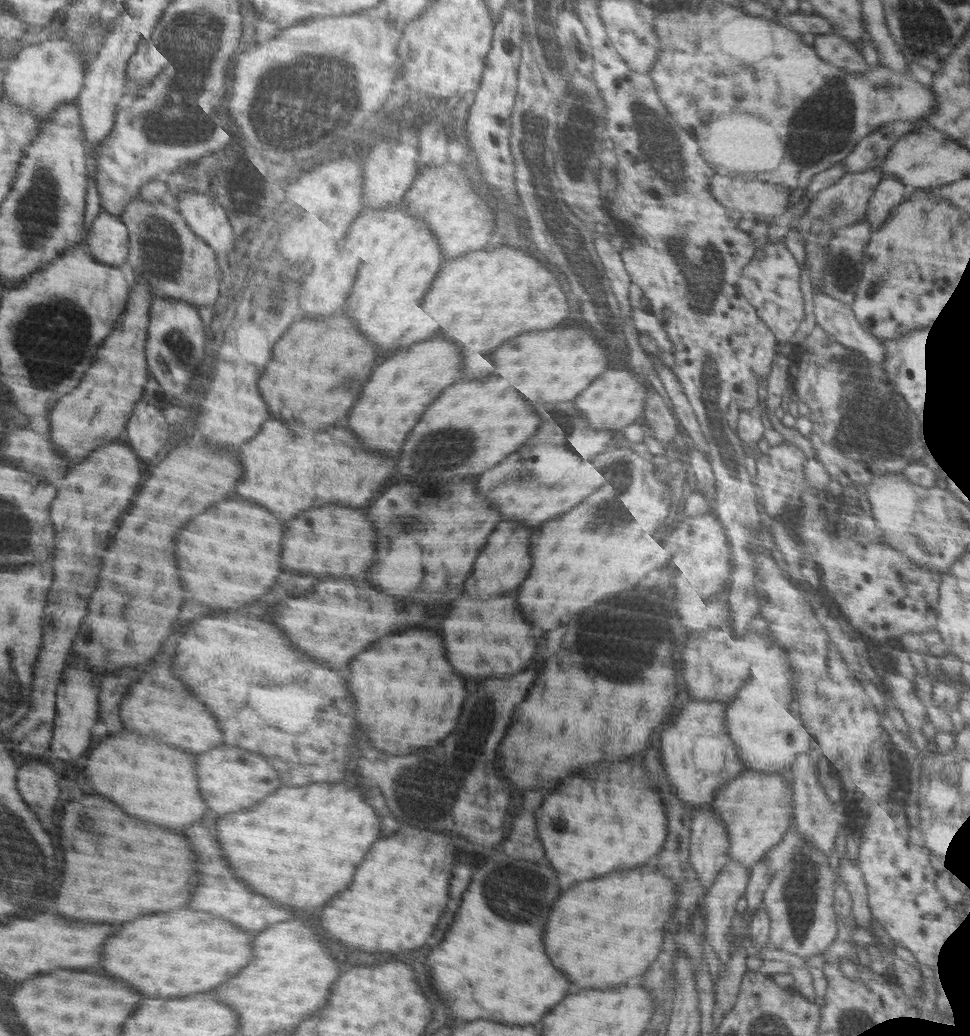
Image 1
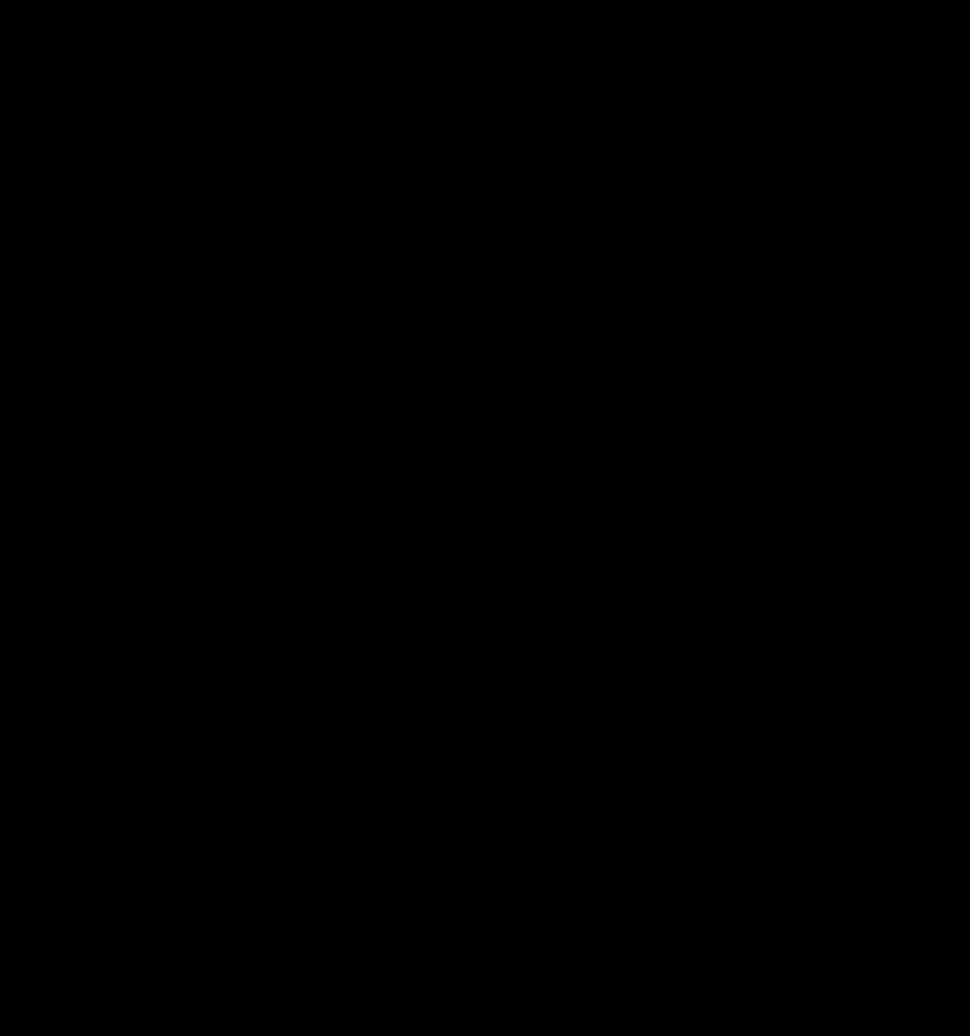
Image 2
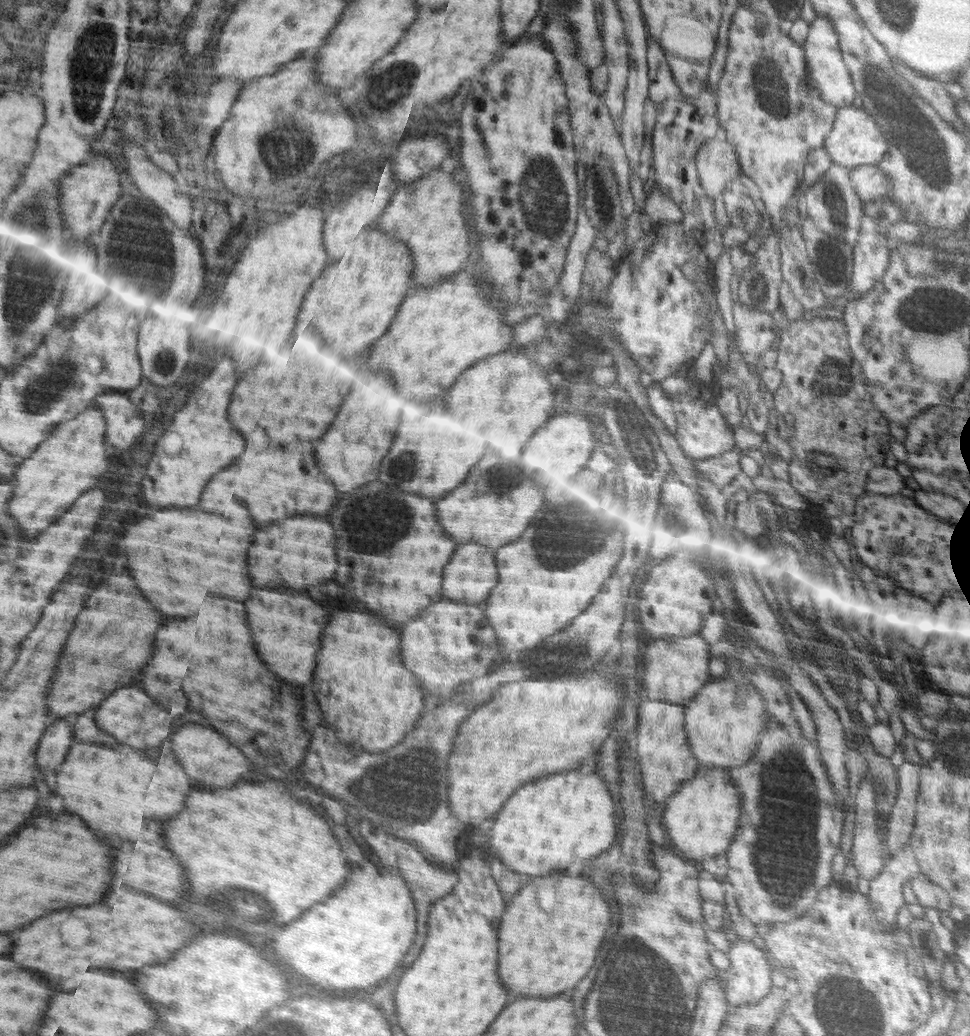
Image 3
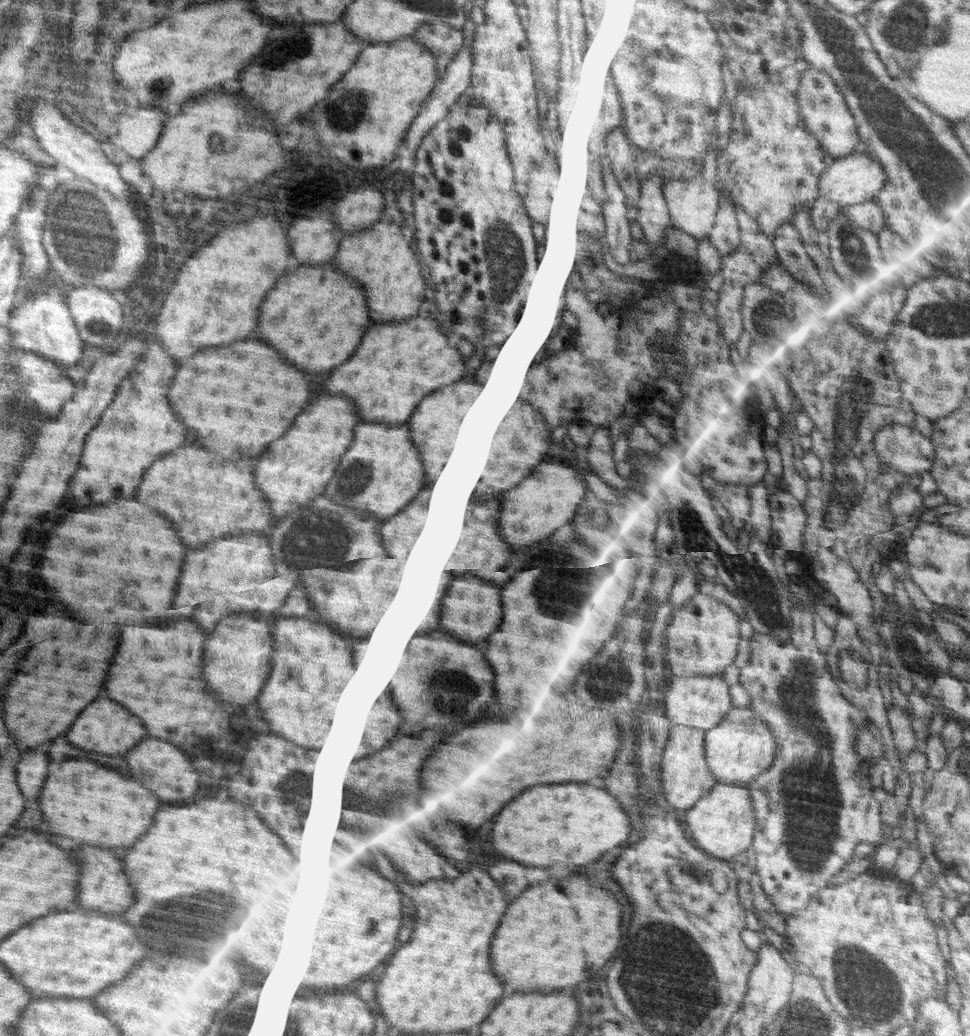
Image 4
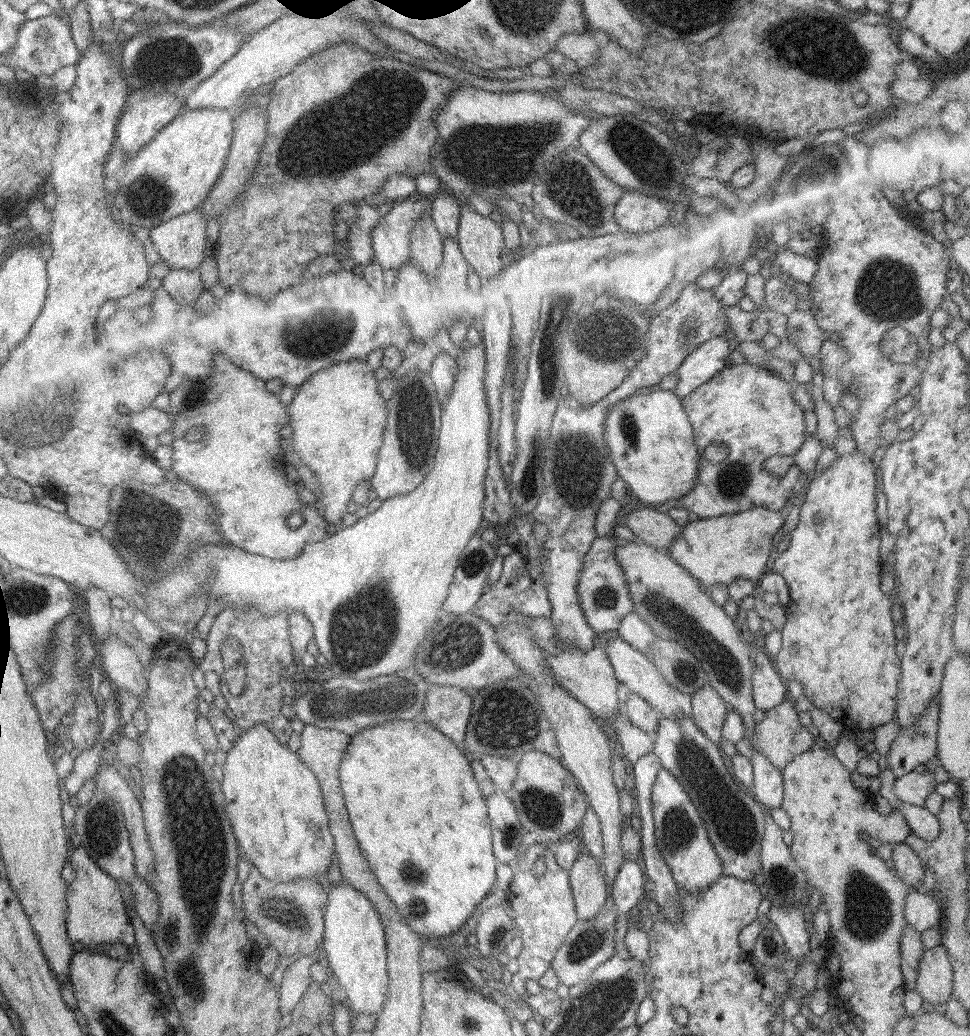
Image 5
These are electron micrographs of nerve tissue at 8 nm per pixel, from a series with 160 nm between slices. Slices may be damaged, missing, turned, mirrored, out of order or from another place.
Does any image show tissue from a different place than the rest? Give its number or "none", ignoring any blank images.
5

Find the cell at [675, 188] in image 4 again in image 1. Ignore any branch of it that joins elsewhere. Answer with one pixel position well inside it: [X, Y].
[750, 197]

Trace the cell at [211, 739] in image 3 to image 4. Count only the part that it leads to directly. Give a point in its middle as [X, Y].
[158, 764]

